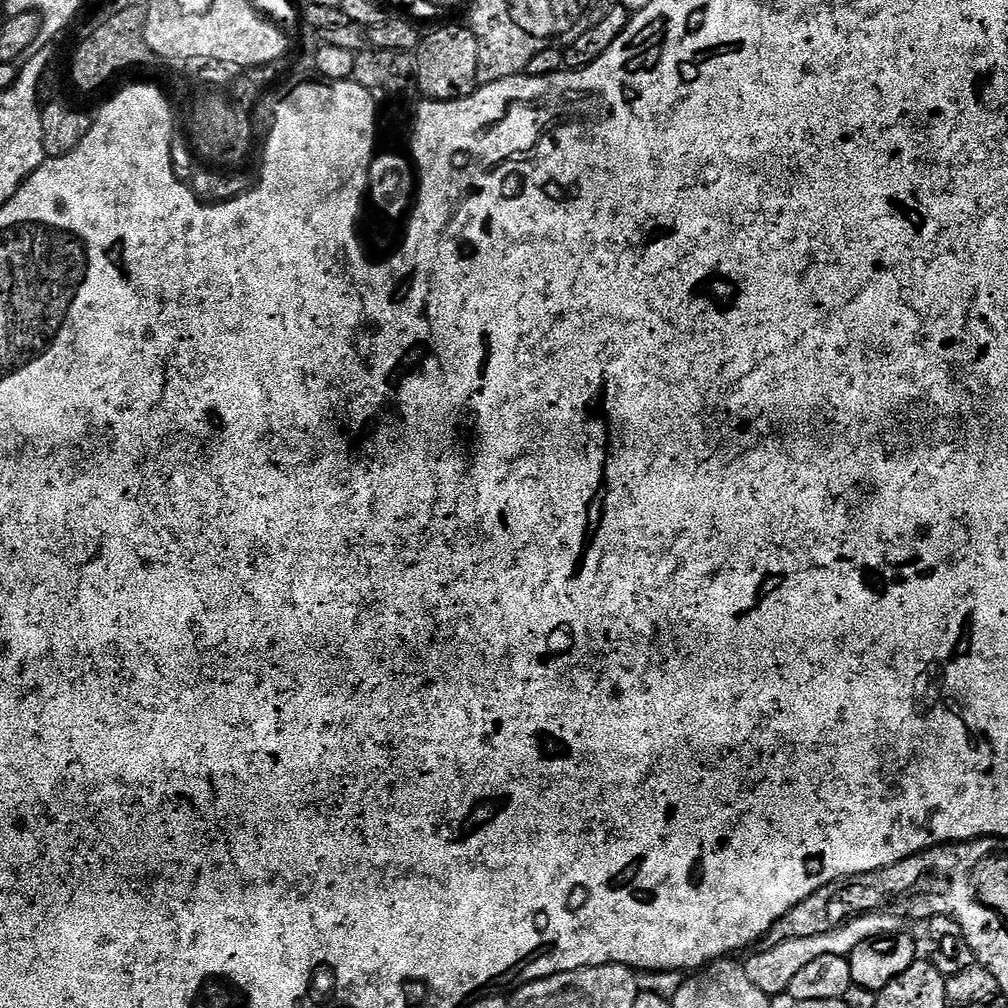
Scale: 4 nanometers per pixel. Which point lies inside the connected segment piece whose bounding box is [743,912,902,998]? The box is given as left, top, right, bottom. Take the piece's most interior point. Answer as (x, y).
(772, 969)

